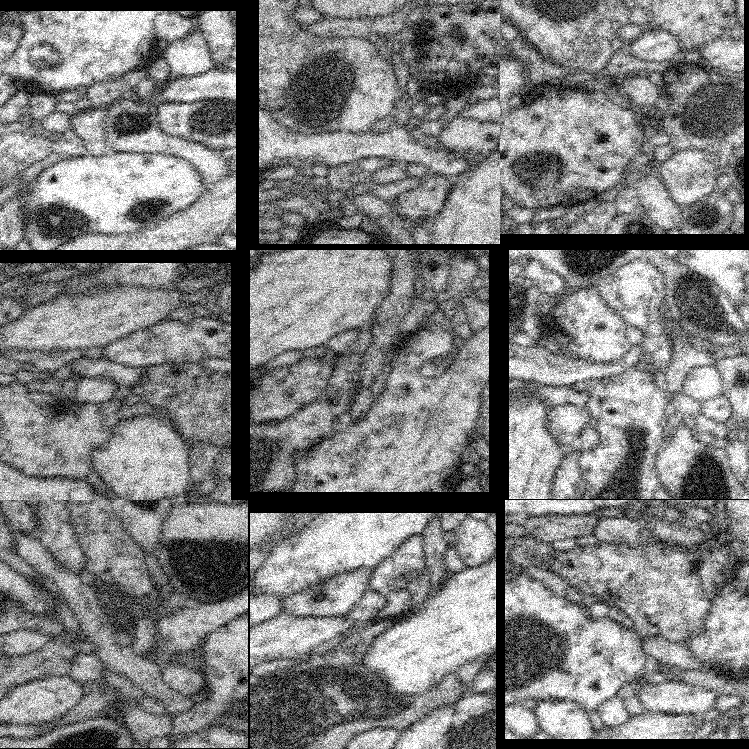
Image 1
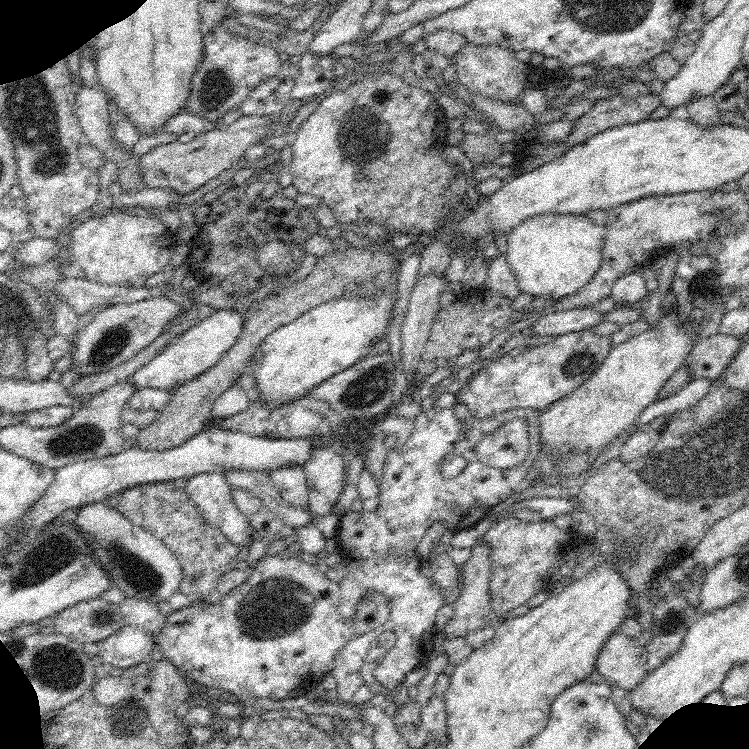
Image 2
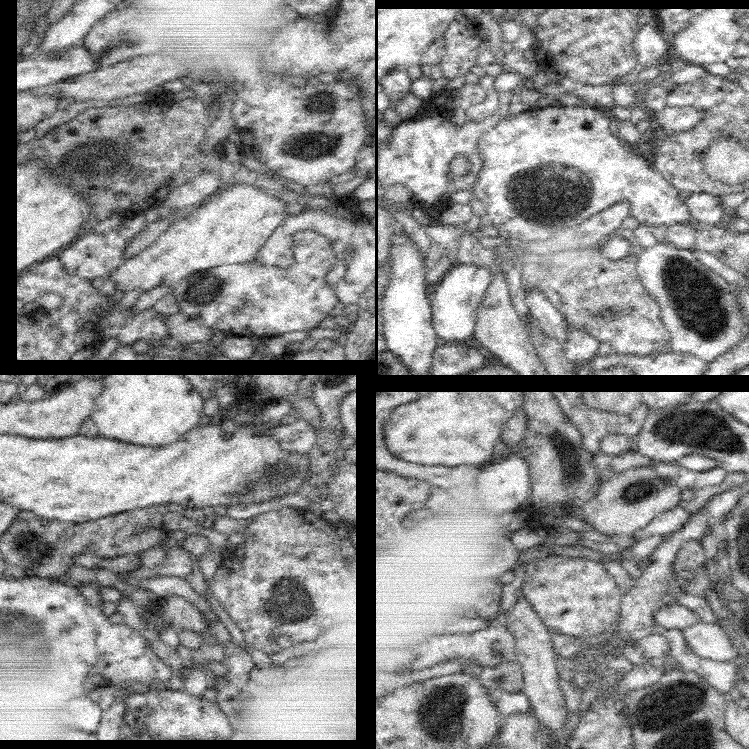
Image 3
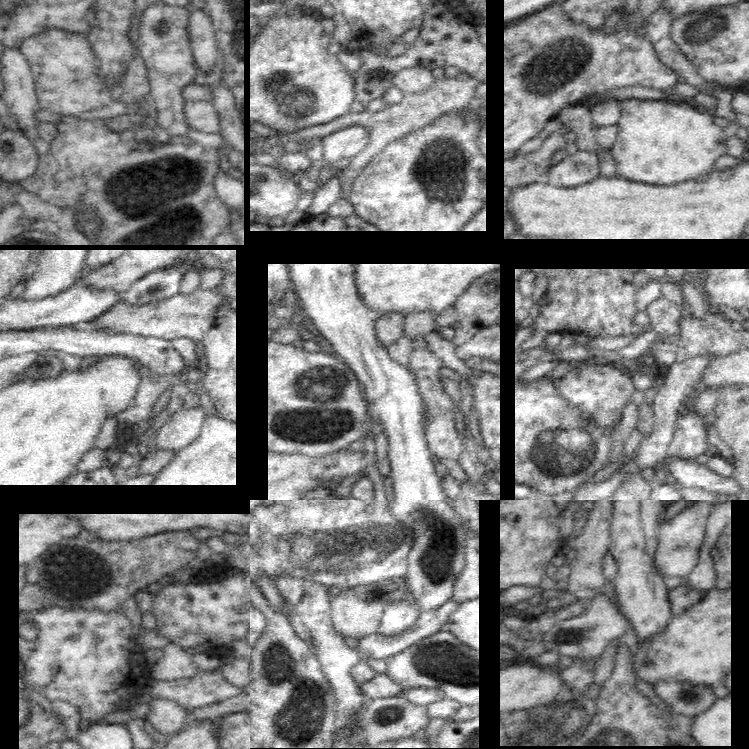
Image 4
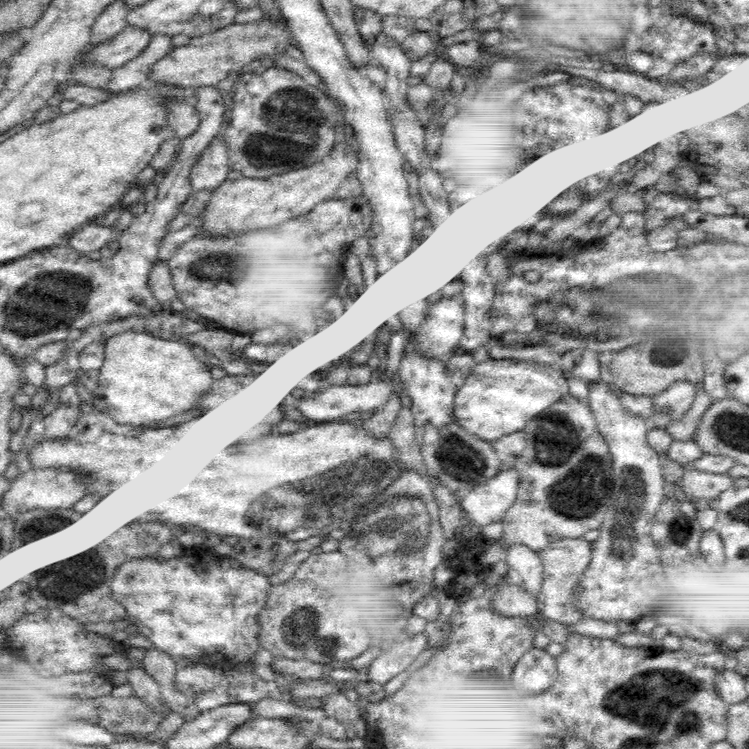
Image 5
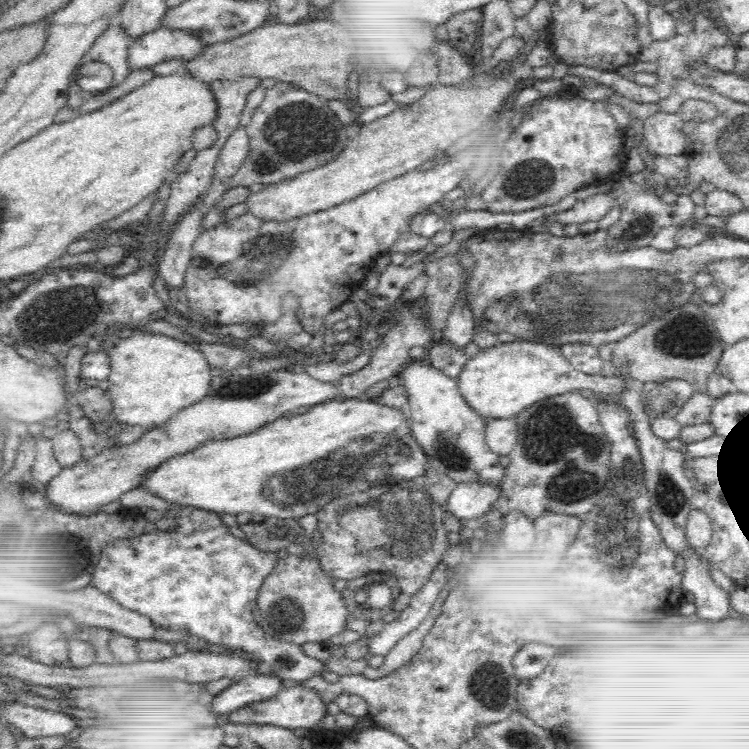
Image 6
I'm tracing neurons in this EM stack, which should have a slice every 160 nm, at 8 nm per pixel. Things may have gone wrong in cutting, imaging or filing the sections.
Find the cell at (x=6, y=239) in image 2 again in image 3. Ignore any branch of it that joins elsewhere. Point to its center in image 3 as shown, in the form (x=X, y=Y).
(x=710, y=642)

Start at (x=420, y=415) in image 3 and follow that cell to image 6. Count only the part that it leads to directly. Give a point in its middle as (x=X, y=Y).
(x=502, y=382)

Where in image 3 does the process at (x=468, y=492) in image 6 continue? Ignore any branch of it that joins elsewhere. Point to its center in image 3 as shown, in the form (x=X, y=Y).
(x=502, y=486)

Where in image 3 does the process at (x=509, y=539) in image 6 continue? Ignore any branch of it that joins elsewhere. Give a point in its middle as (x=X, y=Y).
(x=534, y=647)

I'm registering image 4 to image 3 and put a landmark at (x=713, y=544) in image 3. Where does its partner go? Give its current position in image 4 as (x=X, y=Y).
(x=206, y=23)

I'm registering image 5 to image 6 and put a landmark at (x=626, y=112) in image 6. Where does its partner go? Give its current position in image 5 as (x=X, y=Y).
(x=616, y=97)

